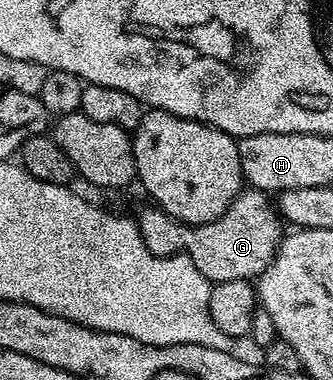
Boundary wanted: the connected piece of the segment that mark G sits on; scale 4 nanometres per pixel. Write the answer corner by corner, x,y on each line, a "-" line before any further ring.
248,186
236,195
234,202
230,202
226,214
222,214
222,218
214,218
214,222
184,224
155,206
142,209
135,221
140,228
142,242
146,242
156,256
188,256
212,284
255,281
276,257
282,239
282,217
273,205
272,208
268,205
268,200
269,193

